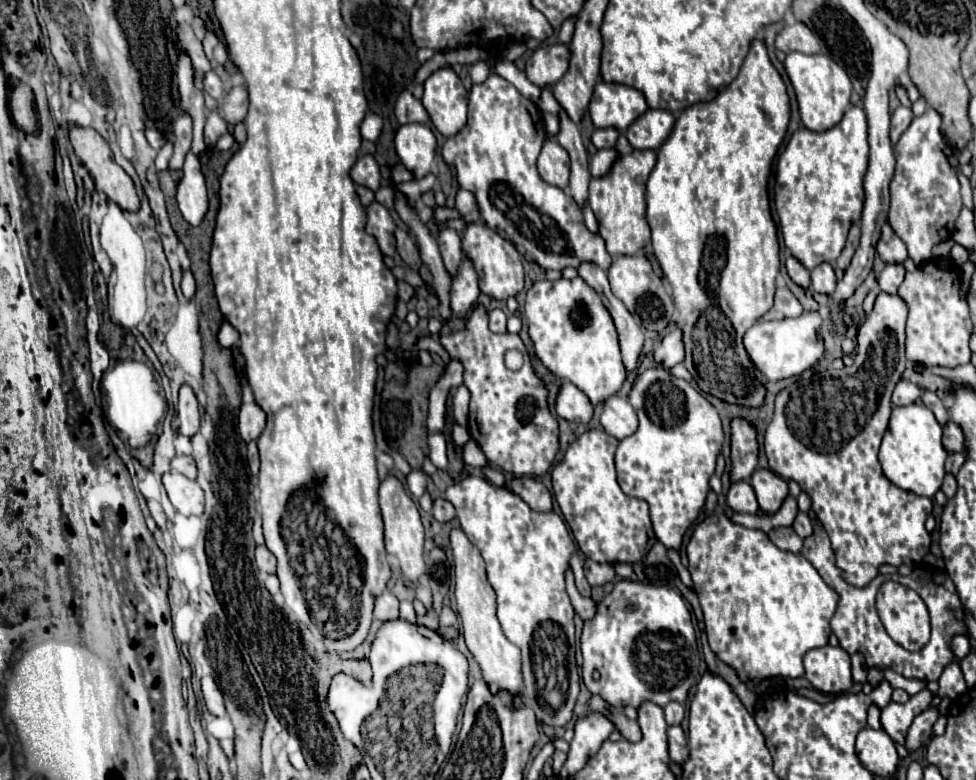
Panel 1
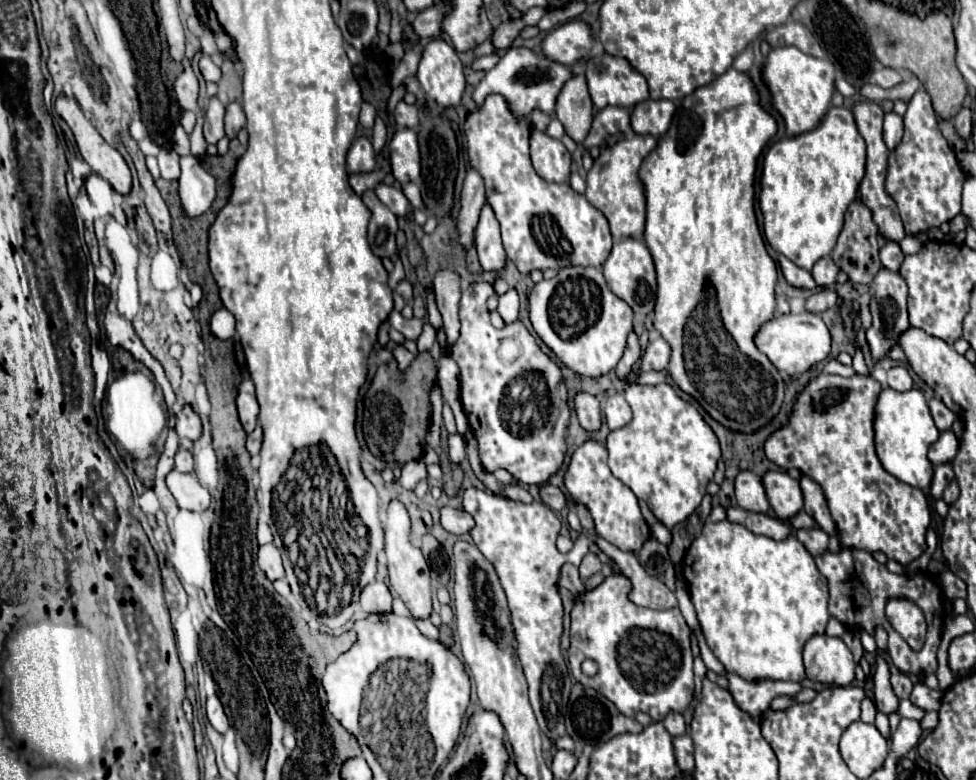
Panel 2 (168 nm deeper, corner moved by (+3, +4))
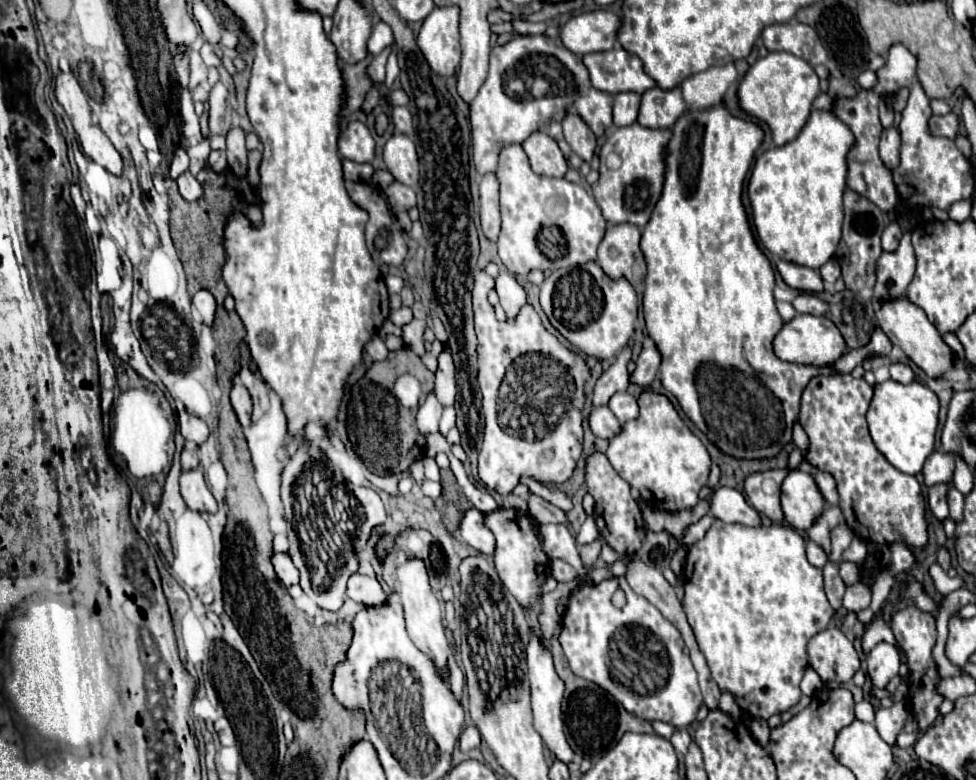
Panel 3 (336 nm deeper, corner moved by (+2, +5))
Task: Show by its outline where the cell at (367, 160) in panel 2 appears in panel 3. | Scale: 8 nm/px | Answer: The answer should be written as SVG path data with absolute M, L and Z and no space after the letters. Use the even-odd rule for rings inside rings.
M350 122L348 128L338 138L338 152L342 158L354 162L372 162L374 158L374 138L366 124Z

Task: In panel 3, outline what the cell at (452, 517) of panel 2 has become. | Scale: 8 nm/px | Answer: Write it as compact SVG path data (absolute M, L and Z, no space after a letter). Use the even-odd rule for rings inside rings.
M470 508L460 522L460 536L466 544L470 544L478 554L490 556L494 554L494 534L484 524L484 514L476 508Z

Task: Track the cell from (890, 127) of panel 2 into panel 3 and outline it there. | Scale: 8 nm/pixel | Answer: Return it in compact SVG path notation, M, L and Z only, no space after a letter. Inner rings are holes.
M888 128L880 138L880 160L888 170L894 170L900 162L900 134L896 128Z

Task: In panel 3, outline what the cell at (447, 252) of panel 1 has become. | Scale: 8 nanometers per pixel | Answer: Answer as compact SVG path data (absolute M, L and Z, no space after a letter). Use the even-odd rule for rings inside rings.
M444 350L438 358L434 394L436 394L436 398L440 400L442 406L454 406L456 380L454 380L454 362L450 358L450 350Z

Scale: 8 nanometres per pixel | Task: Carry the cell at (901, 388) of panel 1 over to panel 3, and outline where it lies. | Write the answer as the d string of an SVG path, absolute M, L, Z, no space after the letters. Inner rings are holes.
M900 362L890 366L890 376L892 376L892 380L902 382L902 384L910 384L910 382L914 380L914 372L912 372L912 368L910 368L908 364L900 364Z

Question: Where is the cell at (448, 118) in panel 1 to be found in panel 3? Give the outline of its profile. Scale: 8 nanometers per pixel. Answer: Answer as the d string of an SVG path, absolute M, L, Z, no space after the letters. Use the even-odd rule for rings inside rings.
M436 6L418 32L418 46L440 76L454 74L460 62L458 16L458 6Z

